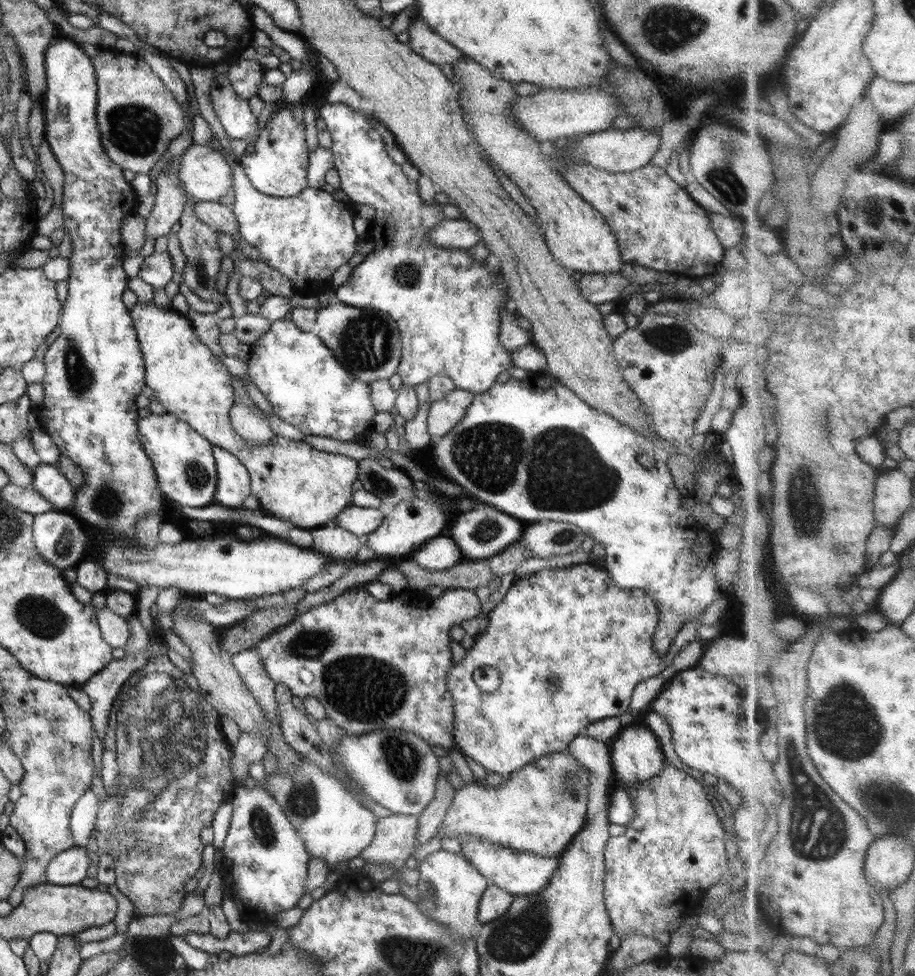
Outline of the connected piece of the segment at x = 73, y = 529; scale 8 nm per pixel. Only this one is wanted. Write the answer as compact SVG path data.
M54 510L33 518L33 539L36 550L60 570L67 566L76 567L79 561L86 556L88 534L86 525L66 512Z

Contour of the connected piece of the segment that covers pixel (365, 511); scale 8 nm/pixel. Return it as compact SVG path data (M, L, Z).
M348 505L340 514L328 522L348 530L358 537L366 537L383 523L384 515L378 508L362 508L358 505Z

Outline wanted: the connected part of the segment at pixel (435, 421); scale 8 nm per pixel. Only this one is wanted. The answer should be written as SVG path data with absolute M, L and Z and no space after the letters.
M456 388L442 400L432 402L426 420L432 438L448 434L464 419L468 407L473 403L473 395L471 392Z

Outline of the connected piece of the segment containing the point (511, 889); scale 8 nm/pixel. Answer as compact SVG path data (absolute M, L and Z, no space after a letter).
M468 835L461 840L463 854L490 883L516 896L535 895L542 890L558 868L558 857L534 855L533 852L517 851L512 847L503 847L481 839L476 835Z

